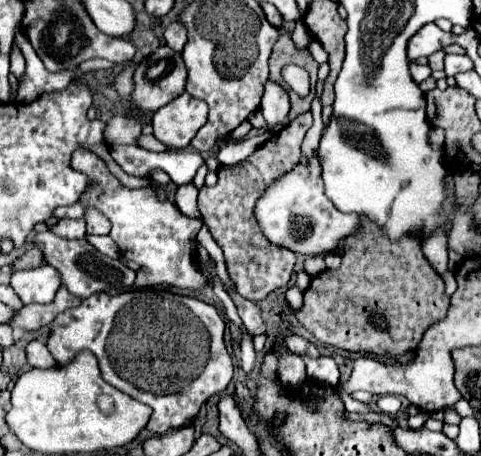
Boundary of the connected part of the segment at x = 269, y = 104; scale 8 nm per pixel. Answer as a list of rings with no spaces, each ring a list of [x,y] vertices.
[[[267,79],[259,109],[261,109],[261,113],[263,113],[263,117],[269,125],[277,125],[277,123],[285,121],[287,113],[289,113],[289,95],[287,95],[287,91],[279,83]]]

